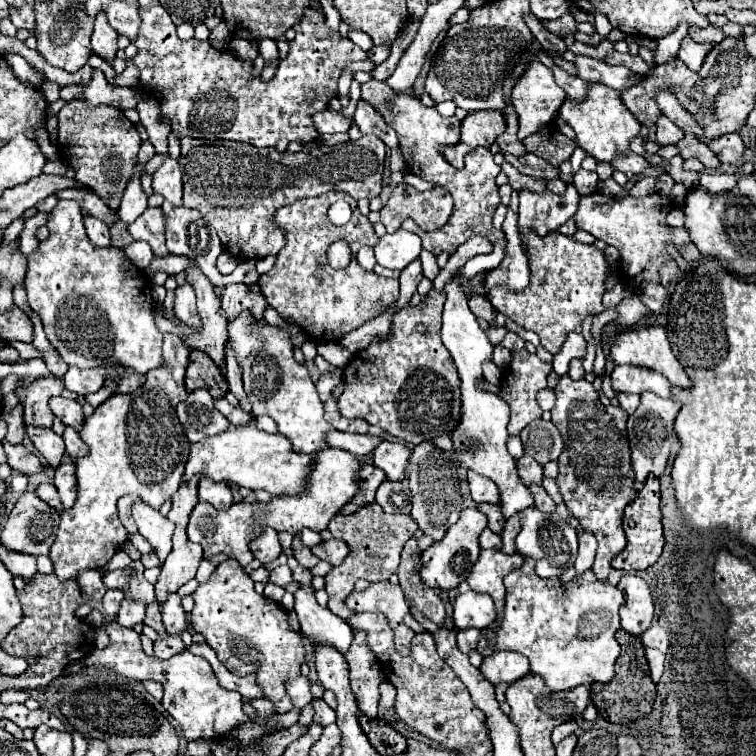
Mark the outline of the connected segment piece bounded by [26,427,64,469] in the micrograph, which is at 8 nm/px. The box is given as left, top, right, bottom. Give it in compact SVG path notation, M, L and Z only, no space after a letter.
M26 427L26 433L32 439L38 453L48 461L50 467L56 469L62 463L62 455L64 455L62 437L58 437L52 429L42 429L42 427Z

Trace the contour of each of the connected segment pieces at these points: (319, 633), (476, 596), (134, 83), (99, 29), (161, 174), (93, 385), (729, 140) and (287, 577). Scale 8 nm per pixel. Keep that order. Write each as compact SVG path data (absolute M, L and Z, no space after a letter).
M306 585L298 587L294 611L298 615L300 629L304 631L304 635L308 635L308 639L330 643L342 655L346 655L354 633L344 619L336 617L328 607L318 605L312 587Z
M466 591L454 601L454 623L458 629L484 629L496 619L496 607L490 595Z
M128 61L128 67L124 69L124 73L114 77L114 85L116 87L138 87L138 77L140 77L140 73L138 73L136 65L132 61Z
M104 11L96 15L94 21L94 33L92 33L92 49L96 55L100 55L106 61L114 61L116 51L118 51L118 33L114 27L110 27L108 17Z
M166 159L154 173L154 193L160 193L166 201L182 205L182 173L176 159Z
M70 367L64 375L64 385L68 391L74 391L78 395L90 395L104 385L104 379L106 379L106 369Z
M730 133L730 135L718 137L708 145L718 155L720 161L730 161L734 165L740 161L742 151L744 151L744 143L742 143L742 137L738 133Z
M280 565L280 567L276 567L274 571L270 571L268 581L274 583L274 585L280 585L280 587L286 587L286 585L292 583L294 579L292 579L292 571L288 569L288 565Z

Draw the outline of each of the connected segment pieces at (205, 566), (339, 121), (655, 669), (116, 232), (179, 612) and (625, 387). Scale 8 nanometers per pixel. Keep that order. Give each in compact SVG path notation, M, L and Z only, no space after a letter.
M204 559L204 561L200 563L200 567L198 567L196 581L198 581L198 583L206 583L206 581L210 579L210 575L214 573L214 569L216 569L216 565L212 565L210 561L206 561L206 559Z
M322 111L318 115L314 115L314 125L318 129L320 135L324 133L346 133L352 127L354 119L352 117L344 117L342 111Z
M646 649L646 659L650 665L650 677L654 683L658 683L664 669L664 655L658 649Z
M116 215L116 223L112 223L110 227L110 235L112 235L112 245L118 249L124 249L134 241L134 237L128 233L128 225L122 219L118 219L118 215Z
M168 595L168 601L162 605L162 619L164 619L164 627L170 635L180 635L182 631L188 629L188 621L186 621L186 611L182 609L180 597Z
M616 365L612 371L612 389L624 393L652 391L664 399L672 397L670 383L658 371L636 365Z

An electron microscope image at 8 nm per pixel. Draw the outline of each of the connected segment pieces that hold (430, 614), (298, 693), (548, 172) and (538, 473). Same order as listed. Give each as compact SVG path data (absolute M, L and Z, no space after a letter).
M412 537L404 549L402 549L402 561L398 567L398 577L400 577L400 587L406 595L408 601L412 601L428 619L434 623L444 623L444 603L438 597L436 589L430 589L424 585L420 579L420 547L418 539Z
M298 675L294 679L288 679L286 683L286 691L294 703L294 707L302 709L304 705L308 705L312 701L312 693L310 693L310 677L304 677L304 675Z
M526 153L524 157L512 157L512 155L504 155L504 159L508 163L512 163L518 171L522 171L524 175L528 177L534 177L534 179L544 179L544 181L550 181L554 177L558 177L558 167L552 167L548 165L542 157L534 155L534 153Z
M522 455L518 459L518 475L522 479L524 485L532 485L532 483L542 483L542 465L538 465L534 461L534 457L530 455Z

